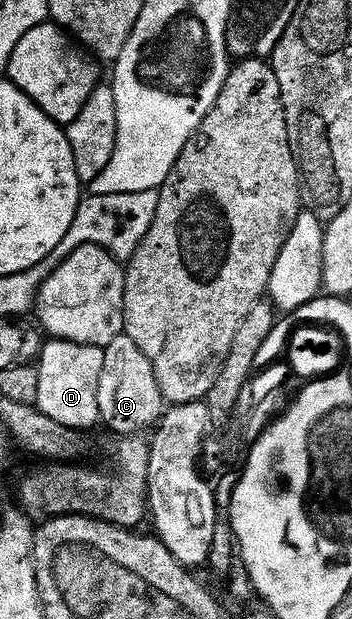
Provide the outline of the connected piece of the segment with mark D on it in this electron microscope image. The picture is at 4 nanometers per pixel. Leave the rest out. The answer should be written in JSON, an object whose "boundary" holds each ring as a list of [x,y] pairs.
{"boundary":[[[49,338],[40,348],[38,362],[38,397],[35,406],[46,417],[58,421],[58,425],[89,429],[97,426],[98,373],[102,373],[104,349],[94,345],[82,345],[65,339]]]}

